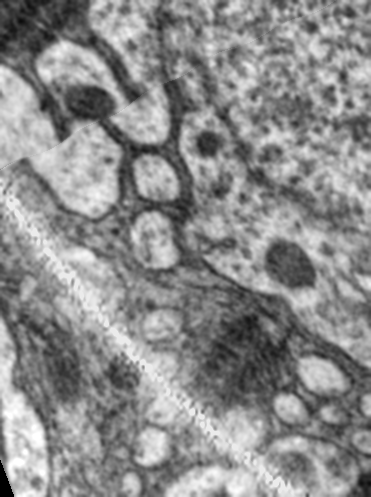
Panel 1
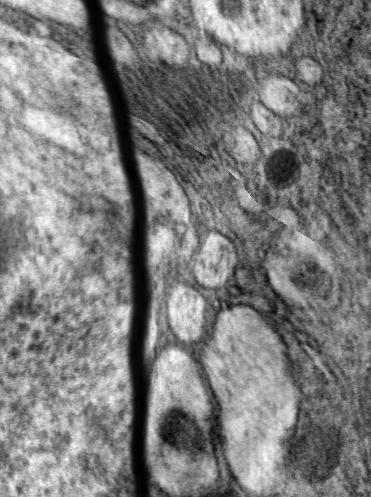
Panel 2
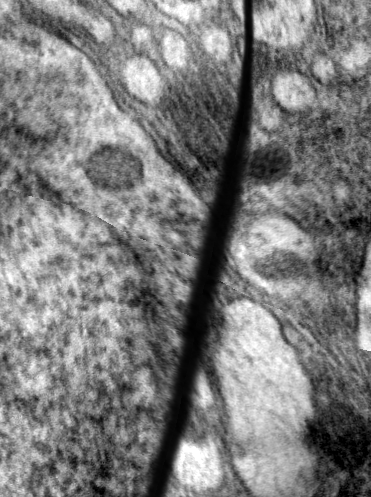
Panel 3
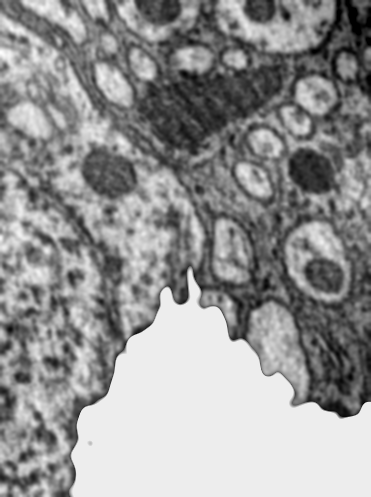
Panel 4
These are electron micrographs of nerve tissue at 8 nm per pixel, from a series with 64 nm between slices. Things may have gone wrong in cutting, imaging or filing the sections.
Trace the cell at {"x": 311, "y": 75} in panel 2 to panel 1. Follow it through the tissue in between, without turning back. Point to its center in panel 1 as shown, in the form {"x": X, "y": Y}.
{"x": 131, "y": 485}

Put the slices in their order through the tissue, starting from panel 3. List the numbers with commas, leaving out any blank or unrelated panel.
3, 4, 2, 1

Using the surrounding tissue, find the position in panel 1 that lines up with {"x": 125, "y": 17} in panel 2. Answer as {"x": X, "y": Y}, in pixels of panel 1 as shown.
{"x": 285, "y": 437}

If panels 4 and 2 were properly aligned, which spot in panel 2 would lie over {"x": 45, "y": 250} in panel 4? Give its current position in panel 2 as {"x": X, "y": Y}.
{"x": 93, "y": 257}

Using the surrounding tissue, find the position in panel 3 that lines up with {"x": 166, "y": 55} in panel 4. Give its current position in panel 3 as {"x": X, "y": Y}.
{"x": 193, "y": 32}

